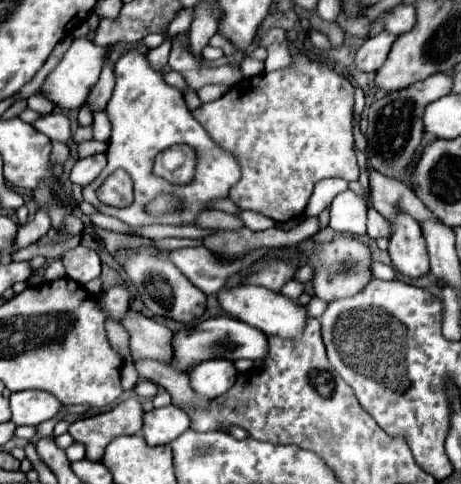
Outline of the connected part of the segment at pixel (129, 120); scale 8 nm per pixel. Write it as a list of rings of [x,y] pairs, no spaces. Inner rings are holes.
[[[131,49],[125,55],[121,55],[115,63],[115,77],[117,77],[117,83],[113,89],[113,97],[107,103],[107,115],[109,115],[109,121],[113,125],[109,147],[105,153],[107,167],[101,171],[101,175],[97,177],[95,183],[91,183],[83,189],[83,199],[87,203],[91,203],[97,211],[111,215],[111,217],[117,217],[119,221],[127,223],[131,229],[141,229],[145,225],[155,225],[155,223],[161,223],[161,225],[189,225],[189,223],[193,223],[201,211],[209,209],[211,201],[225,199],[229,195],[229,189],[241,179],[239,159],[231,151],[225,151],[223,147],[219,147],[209,137],[209,133],[201,127],[201,123],[187,109],[183,93],[179,89],[167,85],[163,75],[149,65],[147,57],[141,51]],[[177,143],[189,145],[197,153],[197,169],[195,169],[195,177],[189,185],[169,183],[169,181],[153,175],[155,155],[171,145],[177,145]],[[121,167],[127,169],[129,175],[133,177],[135,203],[131,203],[129,207],[123,207],[123,209],[105,207],[97,199],[95,191],[103,183],[103,179],[107,179],[109,175]],[[159,193],[181,195],[185,209],[181,213],[171,213],[171,215],[161,215],[161,217],[147,215],[143,211],[143,207]]]

